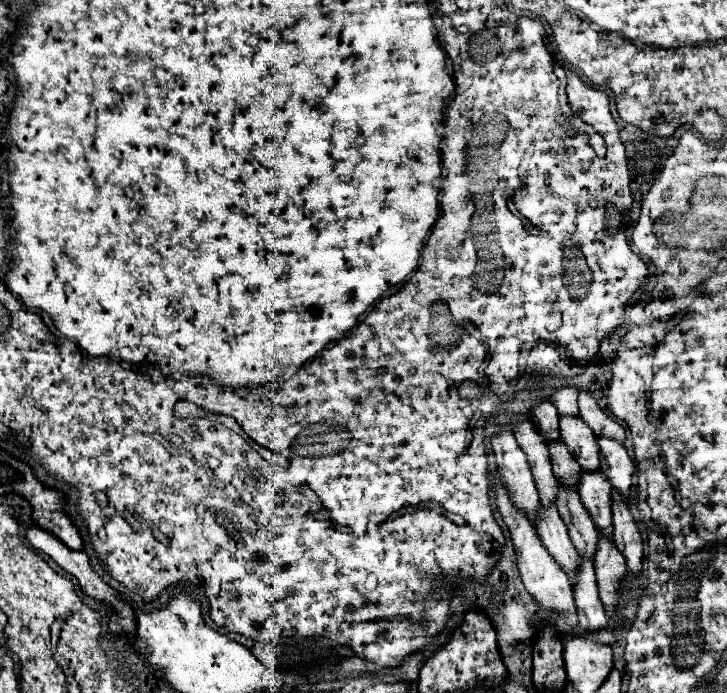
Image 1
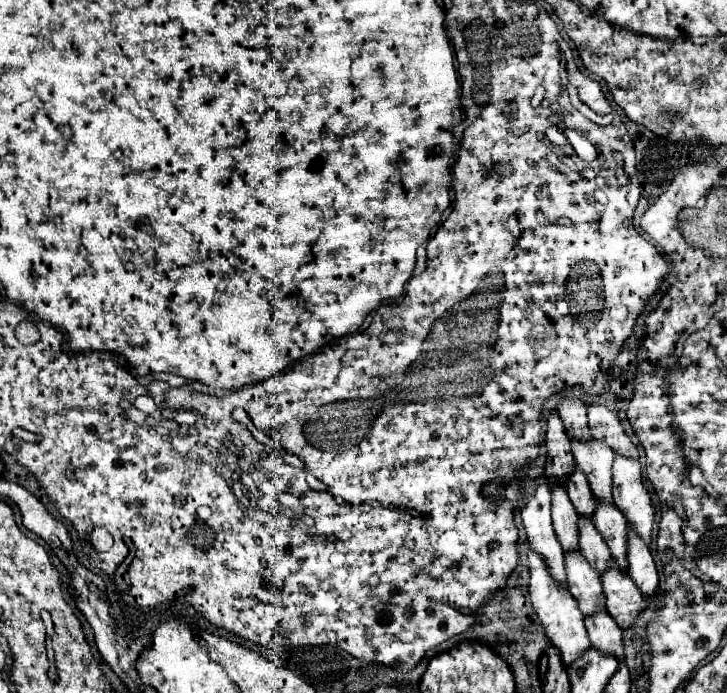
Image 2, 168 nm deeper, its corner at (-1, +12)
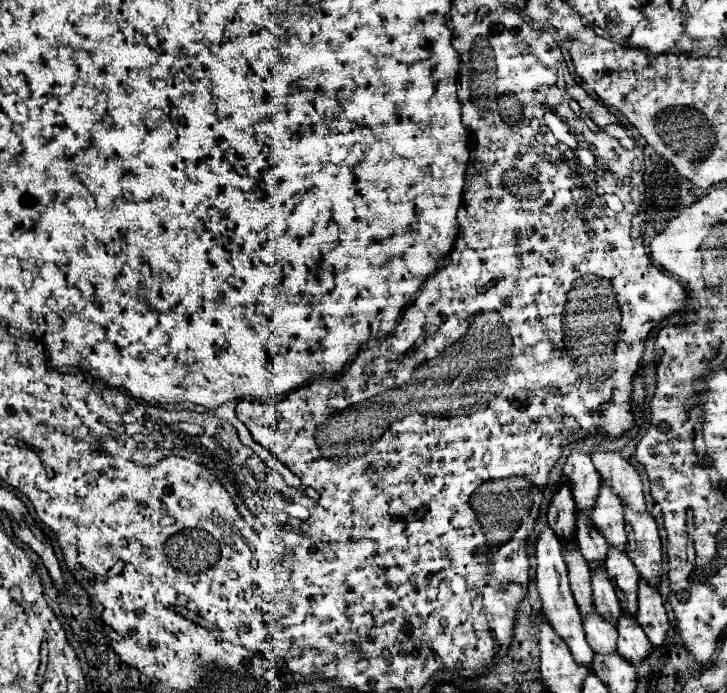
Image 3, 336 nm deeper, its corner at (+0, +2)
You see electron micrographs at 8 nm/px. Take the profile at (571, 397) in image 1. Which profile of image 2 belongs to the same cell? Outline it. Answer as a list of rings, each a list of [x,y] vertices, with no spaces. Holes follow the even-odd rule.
[[[564,398],[560,402],[558,414],[562,418],[564,430],[570,440],[592,440],[588,422],[586,422],[586,406],[574,398]]]

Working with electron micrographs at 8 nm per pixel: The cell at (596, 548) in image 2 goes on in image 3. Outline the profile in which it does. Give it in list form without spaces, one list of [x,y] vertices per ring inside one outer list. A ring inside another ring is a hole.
[[[595,566],[591,570],[591,586],[593,586],[593,604],[595,610],[601,610],[609,622],[617,624],[617,614],[621,614],[621,606],[617,600],[617,594],[613,590],[613,584],[607,576],[605,566]]]

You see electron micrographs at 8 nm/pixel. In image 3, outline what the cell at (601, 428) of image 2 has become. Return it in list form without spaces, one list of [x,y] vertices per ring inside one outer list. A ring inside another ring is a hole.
[[[601,446],[593,450],[591,460],[601,478],[613,482],[613,490],[617,490],[619,498],[625,498],[625,502],[629,502],[637,512],[645,510],[643,482],[635,466],[631,466],[619,452],[609,452]]]

